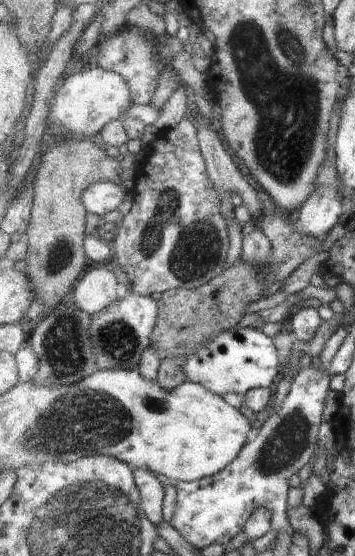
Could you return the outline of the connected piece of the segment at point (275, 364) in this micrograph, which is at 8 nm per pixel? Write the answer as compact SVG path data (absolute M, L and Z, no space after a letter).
M234 327L217 335L194 354L187 355L184 371L188 381L202 384L208 391L224 397L230 393L247 395L257 387L274 388L282 375L283 366L275 338L258 328Z

